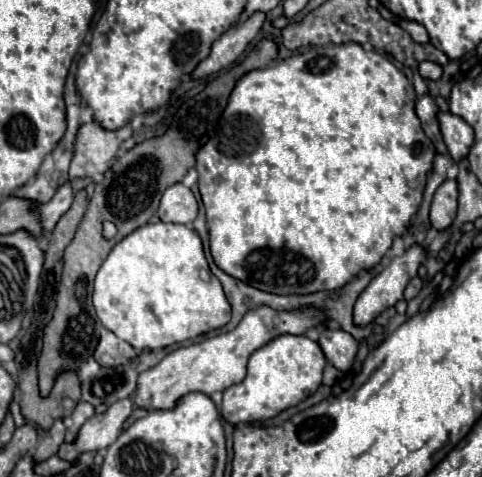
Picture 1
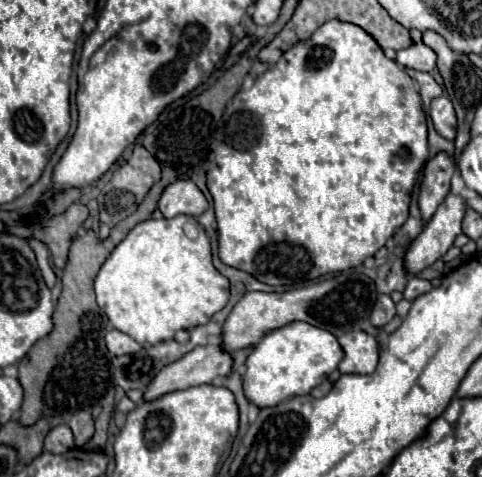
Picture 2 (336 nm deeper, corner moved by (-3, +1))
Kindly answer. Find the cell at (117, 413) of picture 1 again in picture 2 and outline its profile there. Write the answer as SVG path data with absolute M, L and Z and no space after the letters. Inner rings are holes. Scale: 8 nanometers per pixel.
M218 344L198 346L186 352L176 362L164 366L144 390L144 400L156 400L168 392L186 390L200 384L210 384L216 378L228 376L232 356L222 352Z

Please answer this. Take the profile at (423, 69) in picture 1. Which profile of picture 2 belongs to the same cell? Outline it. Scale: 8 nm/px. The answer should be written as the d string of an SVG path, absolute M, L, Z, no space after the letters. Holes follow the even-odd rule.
M411 29L410 36L412 36L414 44L410 48L400 50L396 56L396 62L402 64L404 68L412 68L412 70L420 70L420 72L432 72L436 66L436 54L426 44L422 44L422 40L420 40L422 32L420 30Z

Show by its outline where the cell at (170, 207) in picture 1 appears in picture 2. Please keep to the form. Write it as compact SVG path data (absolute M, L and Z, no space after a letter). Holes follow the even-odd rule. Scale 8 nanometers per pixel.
M176 180L164 188L158 208L164 218L174 218L178 214L198 218L208 208L208 200L192 180Z

